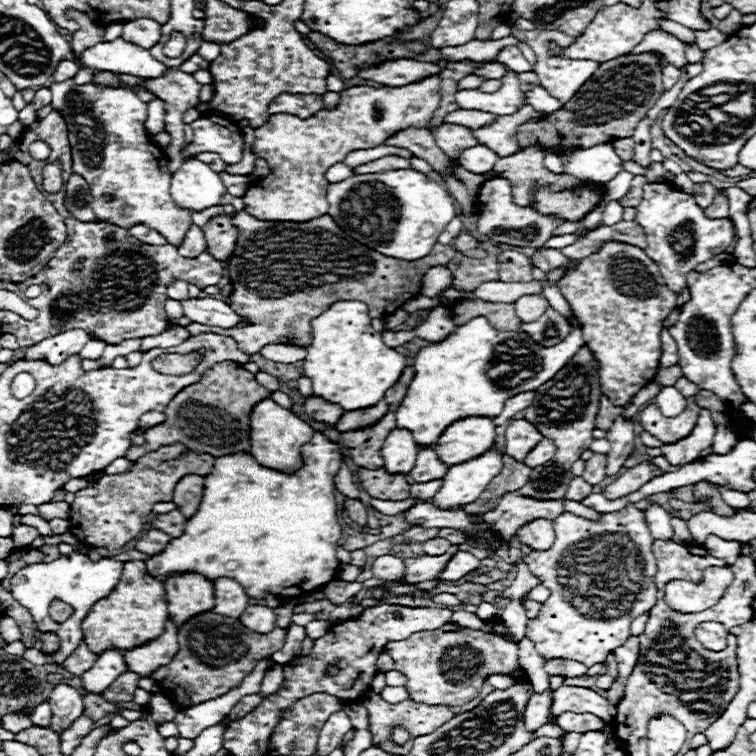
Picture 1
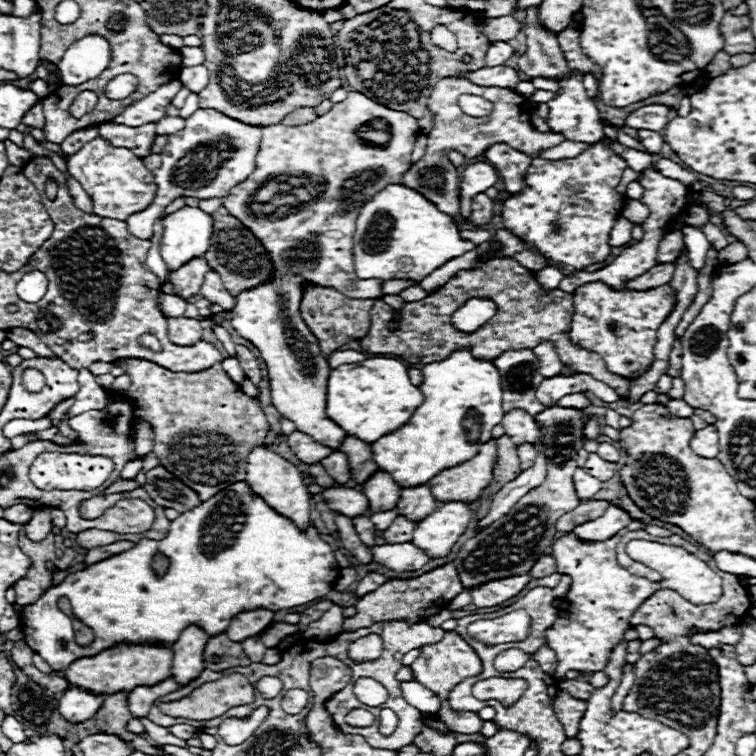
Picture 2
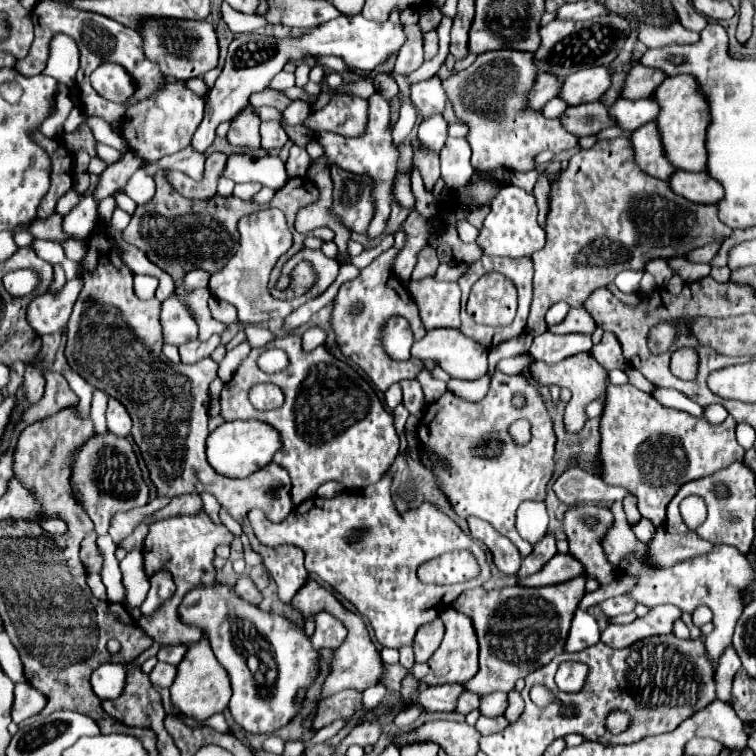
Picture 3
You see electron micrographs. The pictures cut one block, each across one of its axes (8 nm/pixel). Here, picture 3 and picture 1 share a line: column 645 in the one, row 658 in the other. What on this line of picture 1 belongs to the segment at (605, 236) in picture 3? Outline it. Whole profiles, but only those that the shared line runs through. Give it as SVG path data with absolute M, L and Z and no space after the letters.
M288 598L282 602L282 606L274 608L276 628L268 634L252 632L240 620L220 616L214 612L200 612L192 616L178 630L180 650L176 652L174 660L154 670L152 678L158 682L162 690L170 692L174 702L182 708L192 708L206 700L224 696L234 686L238 686L244 680L244 676L250 674L260 660L272 658L272 654L282 648L288 626L290 626L290 618L294 614L294 606L298 606L298 600Z

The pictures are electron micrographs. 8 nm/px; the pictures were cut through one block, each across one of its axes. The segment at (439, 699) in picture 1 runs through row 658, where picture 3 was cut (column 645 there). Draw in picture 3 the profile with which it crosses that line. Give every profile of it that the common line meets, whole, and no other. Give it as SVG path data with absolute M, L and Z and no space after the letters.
M608 384L606 390L606 408L600 420L600 462L602 462L602 476L606 482L614 482L614 486L628 488L638 498L638 510L644 518L652 520L656 528L662 528L666 520L666 506L674 494L692 480L710 476L734 462L744 460L744 448L736 442L736 422L734 418L726 418L722 424L708 424L704 418L696 418L688 412L662 406L652 394L638 390L632 384L614 386Z

